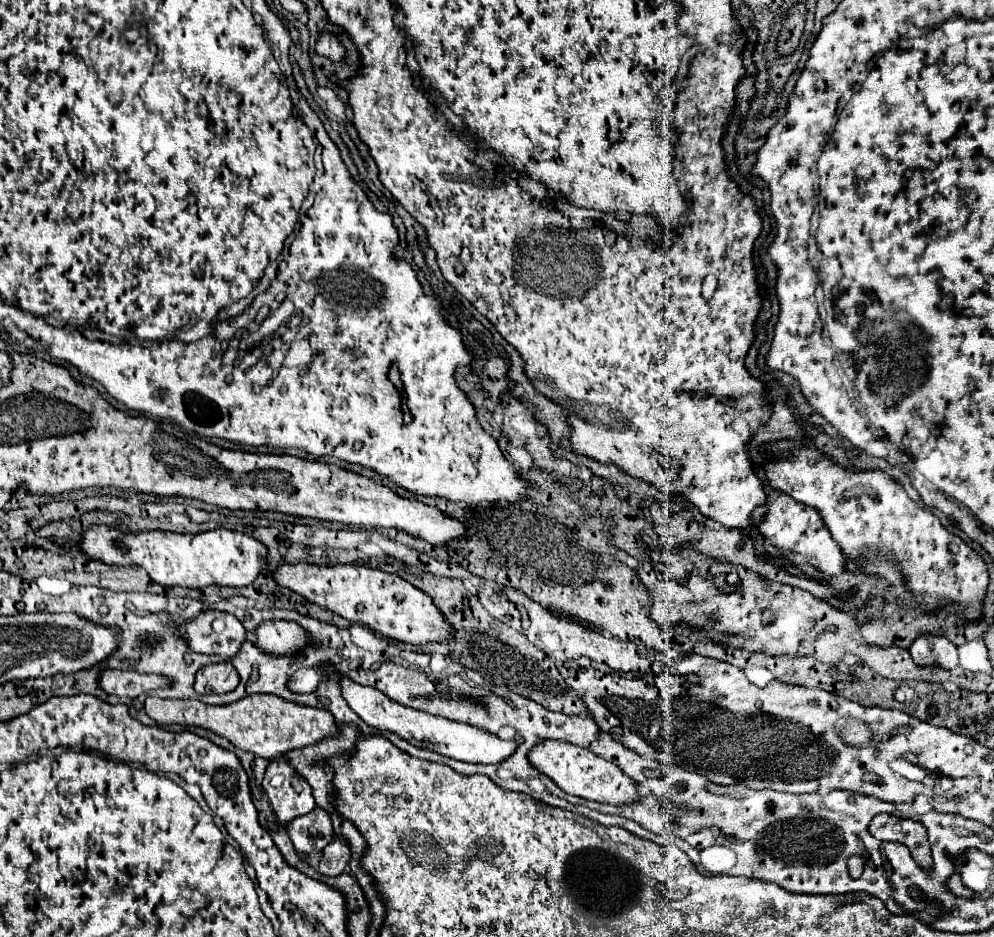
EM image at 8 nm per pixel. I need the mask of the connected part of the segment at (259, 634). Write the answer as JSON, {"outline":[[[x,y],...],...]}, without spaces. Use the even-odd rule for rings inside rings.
{"outline":[[[263,622],[257,628],[253,642],[269,654],[285,656],[293,654],[295,650],[301,650],[307,644],[307,634],[295,622]]]}

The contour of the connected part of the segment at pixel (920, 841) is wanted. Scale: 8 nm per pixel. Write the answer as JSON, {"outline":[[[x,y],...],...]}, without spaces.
{"outline":[[[877,814],[871,820],[869,834],[881,842],[901,842],[911,850],[911,856],[923,870],[931,870],[931,850],[925,828],[909,818],[899,818],[893,814]]]}

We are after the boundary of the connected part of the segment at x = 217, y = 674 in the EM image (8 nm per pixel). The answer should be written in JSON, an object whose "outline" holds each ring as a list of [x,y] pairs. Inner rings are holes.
{"outline":[[[231,662],[199,668],[195,676],[195,690],[199,694],[225,694],[235,690],[237,684],[239,676],[237,670],[231,666]]]}

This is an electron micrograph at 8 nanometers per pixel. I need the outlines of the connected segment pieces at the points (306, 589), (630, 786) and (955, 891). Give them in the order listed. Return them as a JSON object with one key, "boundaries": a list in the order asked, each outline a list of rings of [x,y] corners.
{"boundaries":[[[[283,564],[275,572],[275,580],[301,594],[303,598],[327,608],[353,624],[363,624],[383,638],[407,642],[413,646],[451,642],[457,632],[451,630],[451,622],[443,618],[441,610],[431,602],[427,594],[399,578],[367,566],[309,566],[309,564]]],[[[551,740],[541,742],[529,754],[529,762],[537,770],[547,774],[561,790],[587,798],[587,800],[615,804],[615,806],[631,806],[643,798],[639,794],[639,784],[633,778],[629,778],[627,774],[623,774],[623,770],[619,770],[615,764],[591,754],[589,750],[573,746],[569,742],[551,742]]],[[[957,872],[947,880],[947,890],[949,890],[953,896],[961,896],[961,898],[971,898],[971,896],[975,896],[975,894],[963,884],[963,880],[961,880],[961,876],[959,876]]]]}

